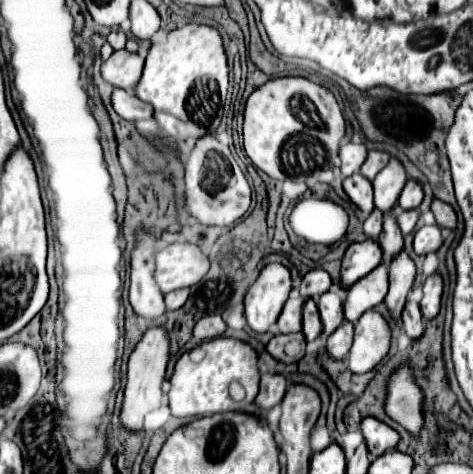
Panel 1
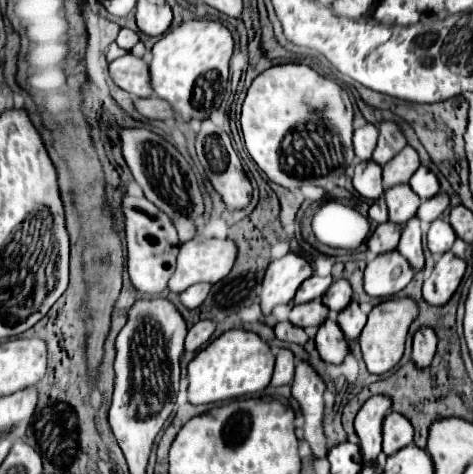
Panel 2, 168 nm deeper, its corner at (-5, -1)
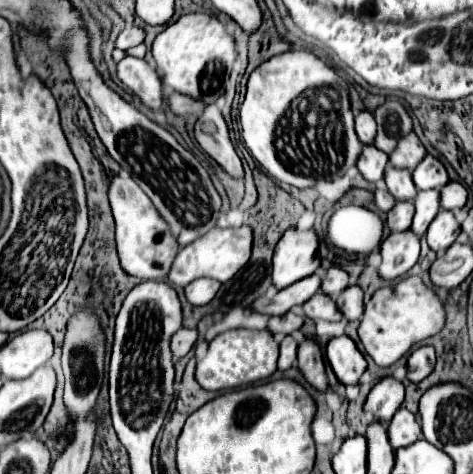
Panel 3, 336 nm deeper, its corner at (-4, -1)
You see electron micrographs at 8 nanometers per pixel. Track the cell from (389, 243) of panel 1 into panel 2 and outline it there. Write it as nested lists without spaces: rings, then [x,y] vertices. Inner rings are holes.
[[[409,184],[391,186],[389,190],[385,190],[385,200],[389,206],[389,220],[397,222],[401,226],[417,212],[417,206],[421,204],[421,198],[417,198],[417,194],[413,194]]]

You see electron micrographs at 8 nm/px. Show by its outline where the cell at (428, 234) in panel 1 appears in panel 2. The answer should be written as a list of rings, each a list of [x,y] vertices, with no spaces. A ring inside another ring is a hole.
[[[437,218],[427,232],[427,246],[433,254],[445,254],[447,250],[451,250],[455,238],[457,236],[455,236],[455,230],[451,228],[451,224]]]

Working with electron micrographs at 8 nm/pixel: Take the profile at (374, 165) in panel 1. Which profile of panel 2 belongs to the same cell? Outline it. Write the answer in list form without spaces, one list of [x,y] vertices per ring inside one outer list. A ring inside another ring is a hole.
[[[383,120],[379,124],[379,144],[373,152],[373,160],[379,166],[385,166],[395,154],[399,154],[405,148],[405,144],[407,144],[407,140],[405,140],[399,124],[393,120]]]

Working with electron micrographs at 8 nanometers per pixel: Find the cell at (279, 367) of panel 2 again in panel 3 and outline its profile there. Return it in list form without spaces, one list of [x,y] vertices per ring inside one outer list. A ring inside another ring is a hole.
[[[284,336],[280,340],[280,358],[278,358],[278,370],[288,370],[296,362],[296,350],[298,342],[296,336]]]

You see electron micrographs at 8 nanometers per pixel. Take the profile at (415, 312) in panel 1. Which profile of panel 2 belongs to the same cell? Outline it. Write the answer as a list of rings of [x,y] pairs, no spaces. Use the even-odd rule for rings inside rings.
[[[421,328],[413,336],[413,362],[417,368],[429,366],[437,348],[437,336],[431,328]]]

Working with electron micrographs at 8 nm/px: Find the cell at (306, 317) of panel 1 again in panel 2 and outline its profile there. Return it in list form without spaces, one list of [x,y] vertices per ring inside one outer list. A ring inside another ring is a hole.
[[[325,320],[323,326],[319,328],[317,336],[315,336],[315,344],[319,350],[319,356],[329,362],[329,364],[343,364],[345,356],[349,354],[349,344],[341,332],[341,328],[337,326],[335,320]]]

